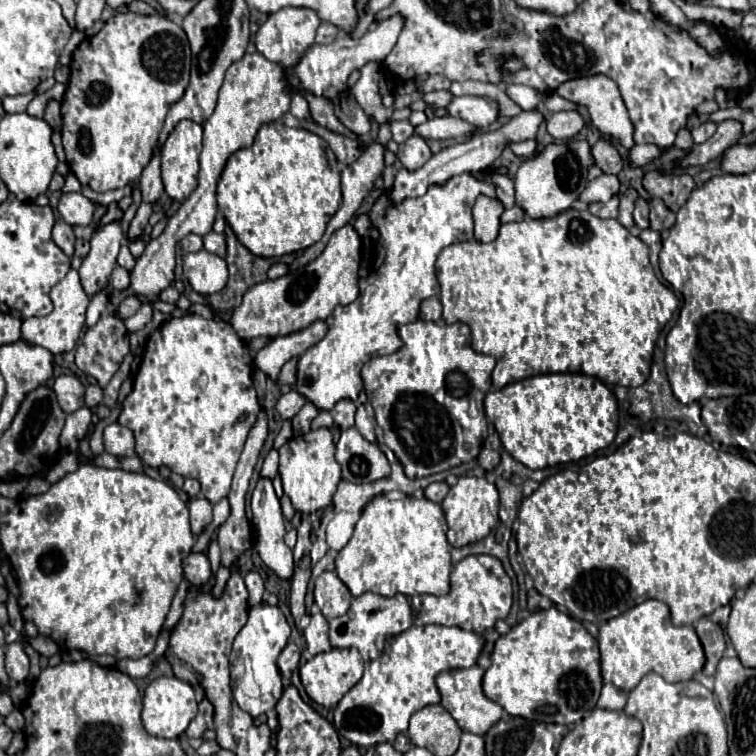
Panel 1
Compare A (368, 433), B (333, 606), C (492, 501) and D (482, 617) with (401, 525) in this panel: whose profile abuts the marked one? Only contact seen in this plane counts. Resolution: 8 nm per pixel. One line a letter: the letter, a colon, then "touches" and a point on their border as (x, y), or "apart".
A: apart
B: touches (341, 580)
C: touches (446, 523)
D: touches (442, 594)

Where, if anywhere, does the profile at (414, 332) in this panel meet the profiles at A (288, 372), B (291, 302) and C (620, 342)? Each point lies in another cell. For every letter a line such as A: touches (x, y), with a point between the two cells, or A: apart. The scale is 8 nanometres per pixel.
A: apart
B: apart
C: touches (472, 346)

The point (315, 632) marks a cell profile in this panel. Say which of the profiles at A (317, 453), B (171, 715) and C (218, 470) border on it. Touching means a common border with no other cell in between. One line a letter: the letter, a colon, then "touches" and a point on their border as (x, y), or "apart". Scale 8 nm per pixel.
A: apart
B: apart
C: apart

